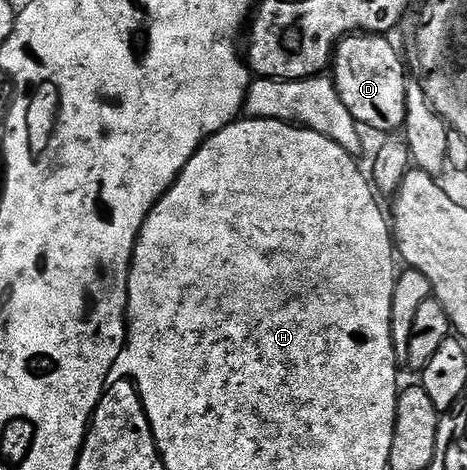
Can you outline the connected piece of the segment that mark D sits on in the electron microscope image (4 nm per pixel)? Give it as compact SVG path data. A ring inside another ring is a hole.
M350 34L349 37L341 39L335 47L335 57L331 62L331 77L333 84L336 86L339 96L343 100L343 104L347 104L347 112L351 112L351 116L358 122L358 124L364 124L370 126L373 130L389 130L385 132L397 132L405 125L405 113L407 112L407 92L410 88L410 83L405 82L405 66L401 63L401 54L395 47L389 43L388 37L379 34Z

